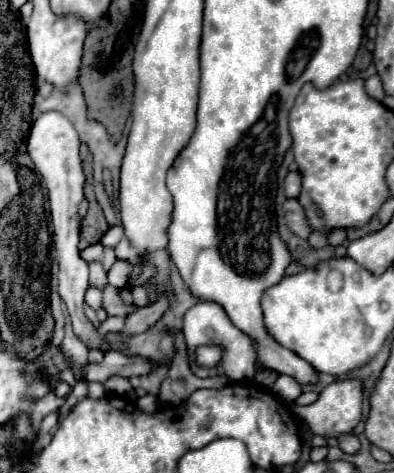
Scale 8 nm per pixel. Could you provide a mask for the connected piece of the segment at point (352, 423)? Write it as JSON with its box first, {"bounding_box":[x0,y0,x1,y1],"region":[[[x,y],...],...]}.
{"bounding_box":[296,381,362,437],"region":[[[336,381],[328,385],[316,403],[296,407],[300,419],[308,423],[314,435],[340,437],[352,433],[362,419],[362,385],[360,381]]]}

